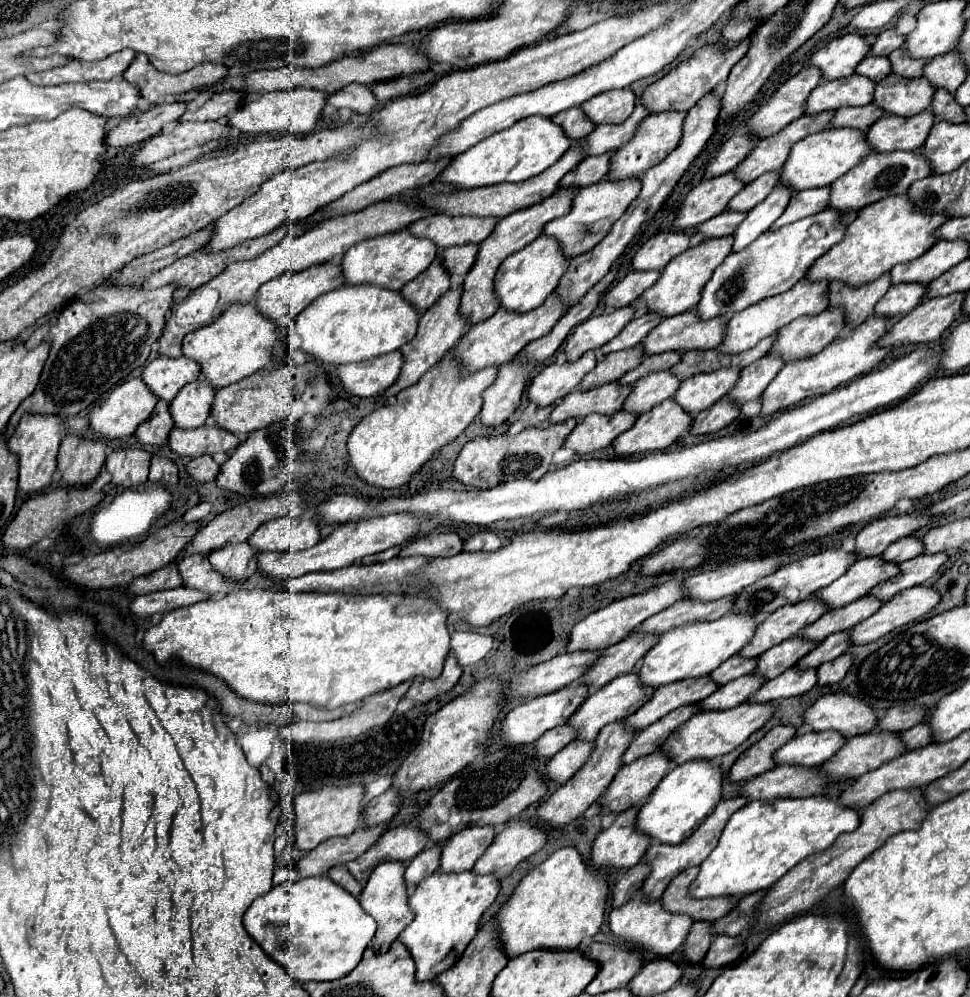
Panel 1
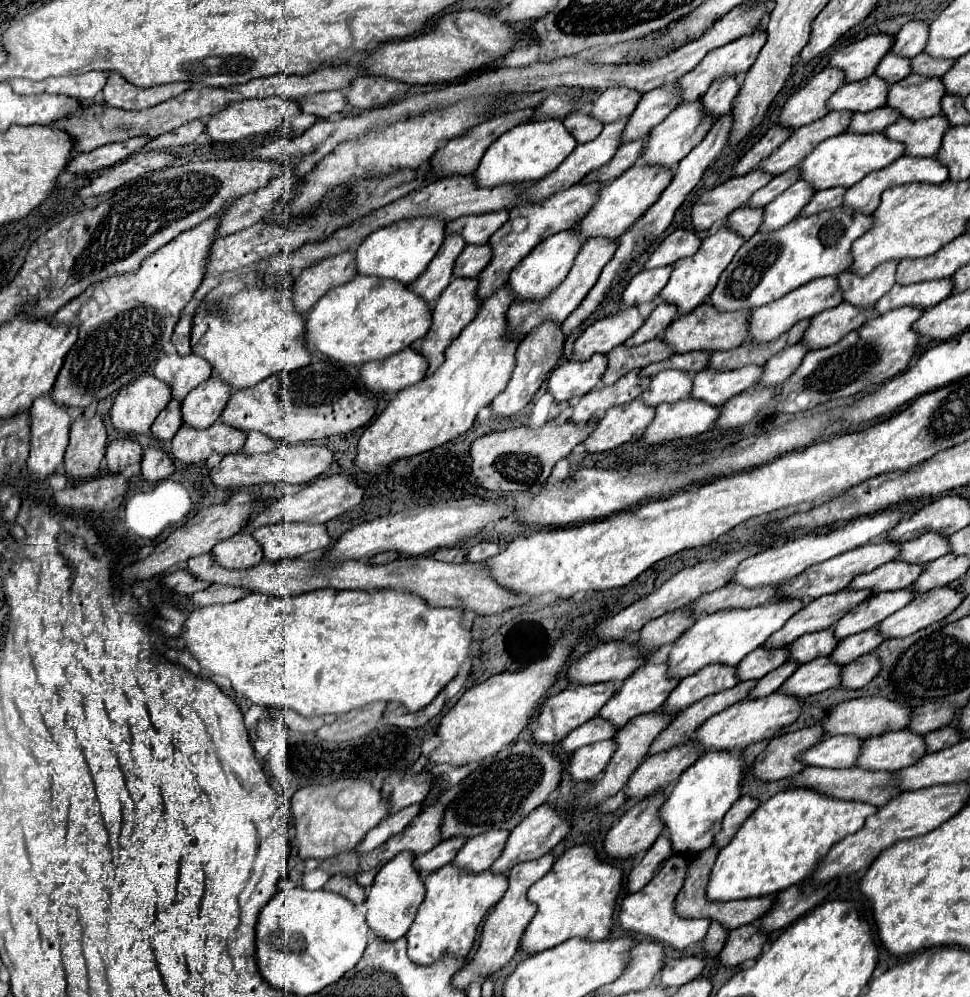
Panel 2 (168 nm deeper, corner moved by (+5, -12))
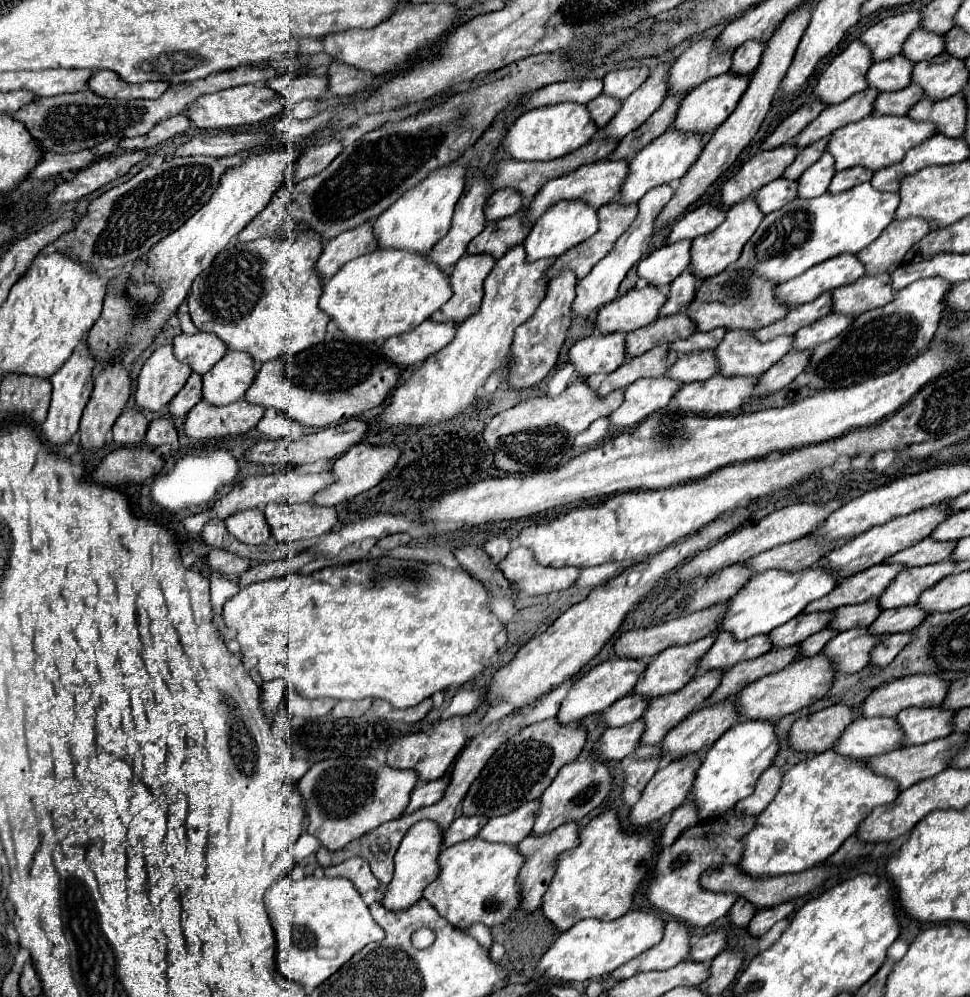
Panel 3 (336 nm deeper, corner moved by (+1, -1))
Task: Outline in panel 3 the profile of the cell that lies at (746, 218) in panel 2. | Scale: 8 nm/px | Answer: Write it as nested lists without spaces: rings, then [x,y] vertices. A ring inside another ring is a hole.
[[[785,177],[771,181],[769,185],[761,187],[755,195],[755,199],[765,215],[781,209],[783,205],[787,205],[795,197],[797,197],[797,181],[789,181]]]

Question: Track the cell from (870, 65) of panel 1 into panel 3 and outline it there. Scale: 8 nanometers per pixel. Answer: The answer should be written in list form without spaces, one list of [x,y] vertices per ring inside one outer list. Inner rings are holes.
[[[917,29],[903,45],[903,55],[911,59],[913,63],[919,63],[923,59],[933,59],[939,53],[943,53],[943,35],[931,33],[925,29]]]

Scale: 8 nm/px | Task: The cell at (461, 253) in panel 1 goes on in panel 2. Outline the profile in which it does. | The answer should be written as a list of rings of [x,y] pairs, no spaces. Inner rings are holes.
[[[489,244],[467,246],[455,262],[453,276],[455,278],[477,278],[481,274],[481,270],[489,264],[489,260],[491,260]]]

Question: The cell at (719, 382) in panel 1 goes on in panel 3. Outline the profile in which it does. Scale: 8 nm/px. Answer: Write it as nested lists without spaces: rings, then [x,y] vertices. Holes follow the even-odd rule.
[[[735,329],[727,331],[725,339],[715,349],[719,359],[719,373],[725,377],[749,375],[759,377],[773,367],[793,347],[793,335],[777,337],[767,343],[755,341],[755,331]]]

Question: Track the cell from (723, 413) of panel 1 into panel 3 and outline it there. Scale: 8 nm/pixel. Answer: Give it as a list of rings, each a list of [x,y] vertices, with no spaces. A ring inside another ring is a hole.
[[[791,349],[779,363],[775,363],[767,373],[763,373],[759,377],[759,387],[757,387],[757,395],[767,395],[767,393],[775,393],[781,391],[783,387],[787,387],[799,373],[803,373],[809,365],[813,349],[809,351],[797,351]]]

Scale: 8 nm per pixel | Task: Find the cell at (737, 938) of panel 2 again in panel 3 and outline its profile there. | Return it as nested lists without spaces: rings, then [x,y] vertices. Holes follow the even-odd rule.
[[[787,901],[787,903],[777,905],[777,907],[769,907],[769,909],[759,909],[755,913],[755,917],[751,919],[751,923],[749,923],[751,935],[755,935],[755,937],[765,935],[777,921],[789,917],[793,913],[793,909],[795,909],[793,901]]]

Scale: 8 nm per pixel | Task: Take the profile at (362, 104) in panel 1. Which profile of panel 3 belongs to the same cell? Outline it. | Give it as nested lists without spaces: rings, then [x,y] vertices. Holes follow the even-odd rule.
[[[303,75],[303,77],[275,77],[275,81],[267,81],[269,89],[283,95],[283,99],[293,105],[305,99],[323,99],[327,91],[327,77],[319,75]]]

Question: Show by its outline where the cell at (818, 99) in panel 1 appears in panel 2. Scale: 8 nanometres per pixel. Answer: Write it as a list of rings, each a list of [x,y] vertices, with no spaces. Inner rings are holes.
[[[869,76],[867,80],[843,84],[829,100],[829,110],[849,110],[849,112],[871,112],[879,106],[885,106],[887,96],[887,82],[883,84],[881,78]]]

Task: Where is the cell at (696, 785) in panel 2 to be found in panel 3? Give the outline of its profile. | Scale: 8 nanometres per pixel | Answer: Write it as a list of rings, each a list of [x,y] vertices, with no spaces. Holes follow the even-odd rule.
[[[745,719],[733,725],[729,731],[725,731],[707,751],[693,783],[691,799],[699,807],[699,819],[705,821],[719,817],[731,807],[735,807],[737,801],[749,797],[755,789],[757,779],[773,763],[777,753],[779,753],[779,737],[775,731],[775,723]]]

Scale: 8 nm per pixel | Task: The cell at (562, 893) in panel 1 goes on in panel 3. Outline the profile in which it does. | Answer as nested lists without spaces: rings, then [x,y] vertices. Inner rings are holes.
[[[609,807],[593,817],[581,831],[579,847],[559,855],[557,873],[543,897],[543,913],[561,931],[567,931],[577,921],[595,917],[613,921],[623,917],[633,903],[641,881],[655,869],[655,833],[623,831],[617,809]]]

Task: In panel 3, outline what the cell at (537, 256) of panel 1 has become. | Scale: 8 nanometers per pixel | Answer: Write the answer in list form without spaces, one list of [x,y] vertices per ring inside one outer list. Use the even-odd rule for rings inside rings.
[[[557,201],[547,209],[537,223],[533,225],[531,233],[525,239],[525,251],[527,251],[527,261],[537,261],[543,257],[559,257],[563,255],[569,247],[575,247],[581,241],[587,241],[595,231],[599,229],[599,219],[597,219],[597,209],[587,205],[585,201]]]

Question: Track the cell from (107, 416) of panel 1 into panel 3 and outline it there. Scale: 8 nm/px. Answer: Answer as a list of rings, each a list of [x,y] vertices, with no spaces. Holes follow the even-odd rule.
[[[163,345],[147,359],[137,381],[137,405],[149,411],[163,409],[187,383],[191,367],[173,355],[173,345]]]

